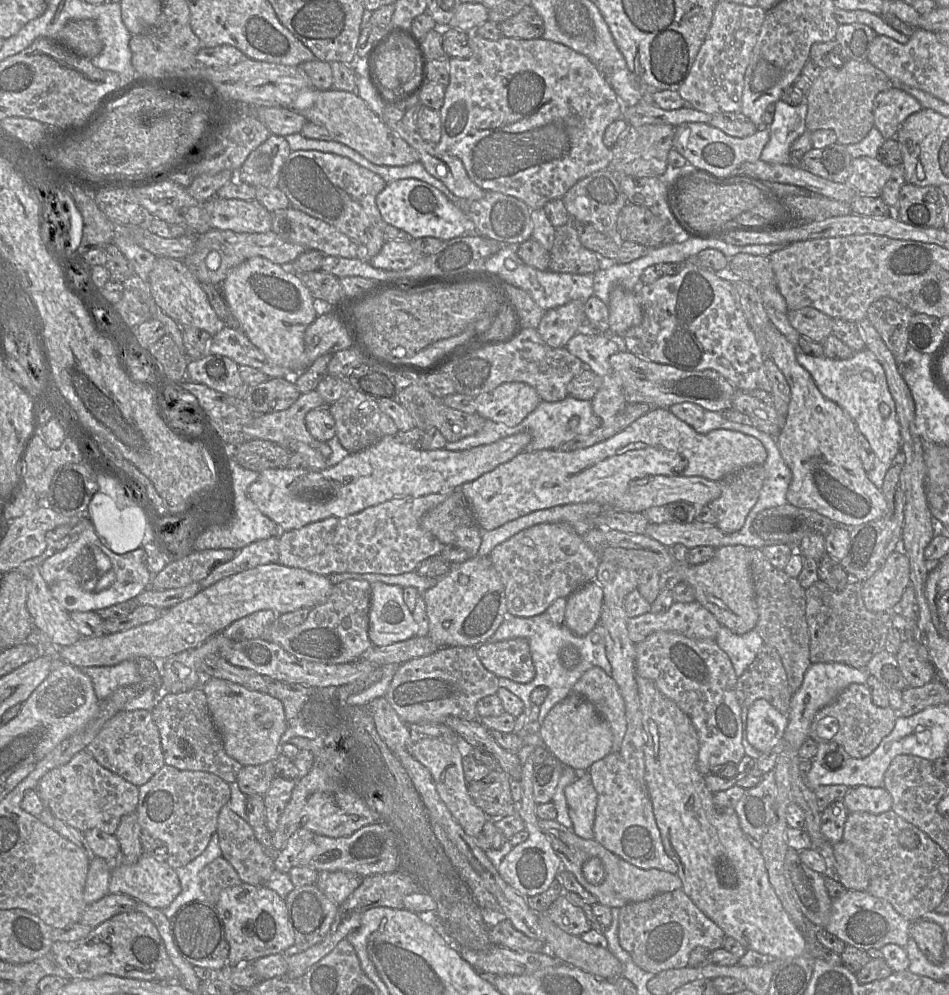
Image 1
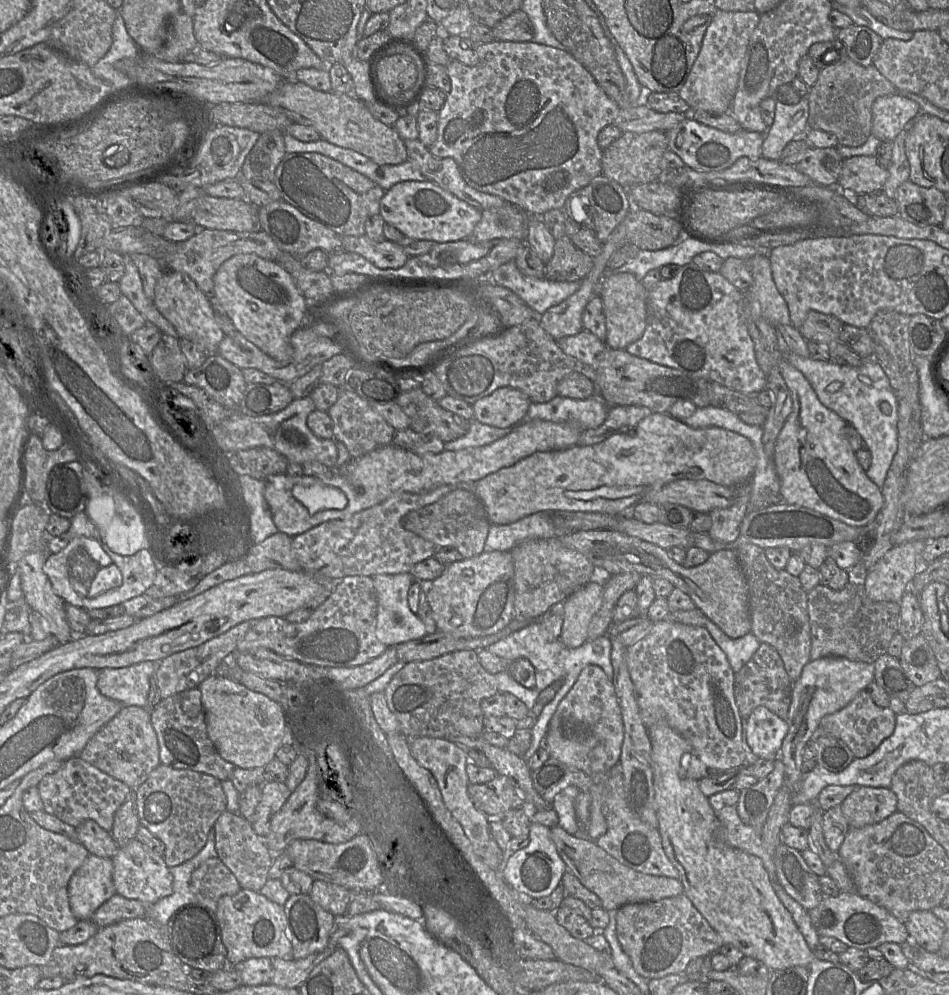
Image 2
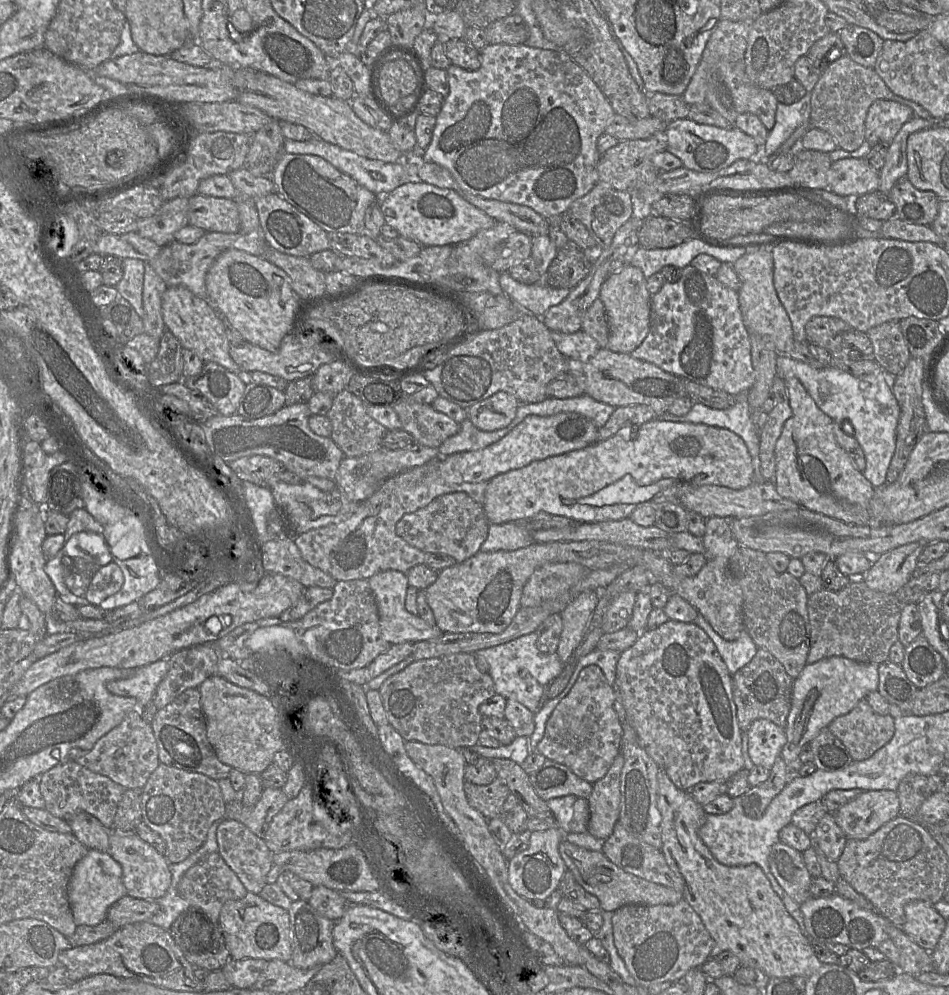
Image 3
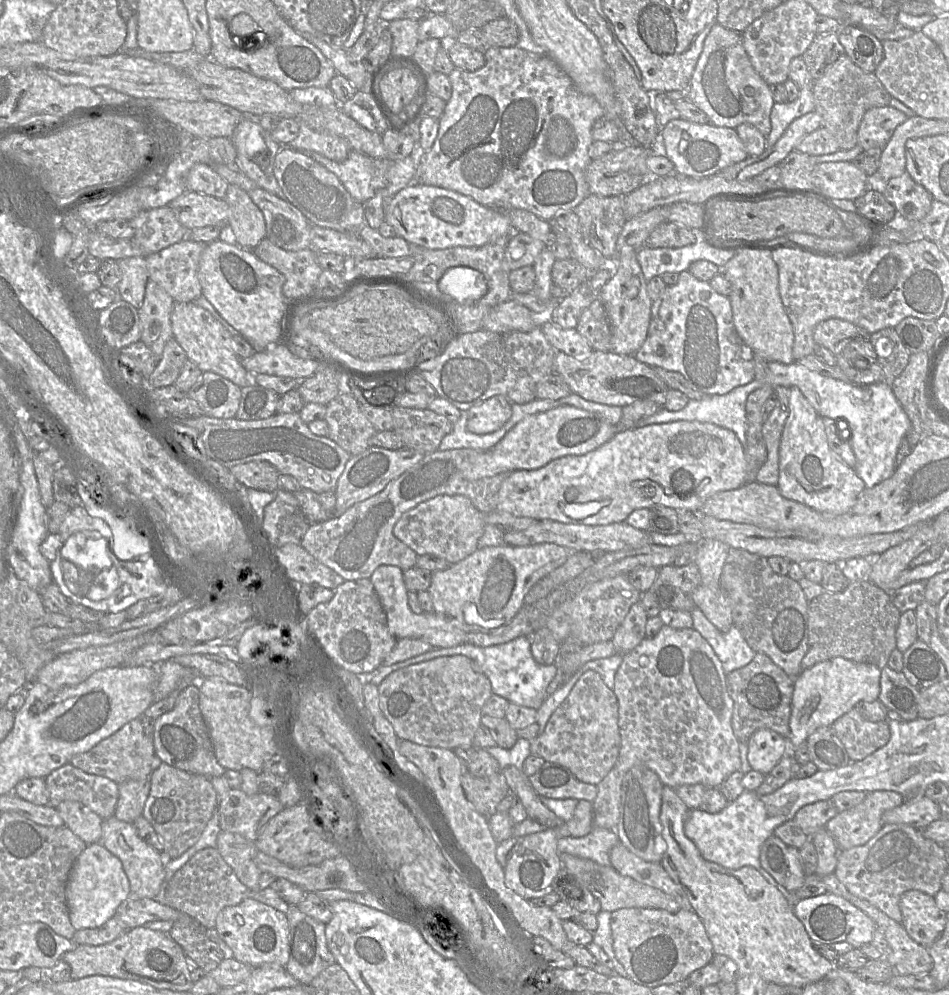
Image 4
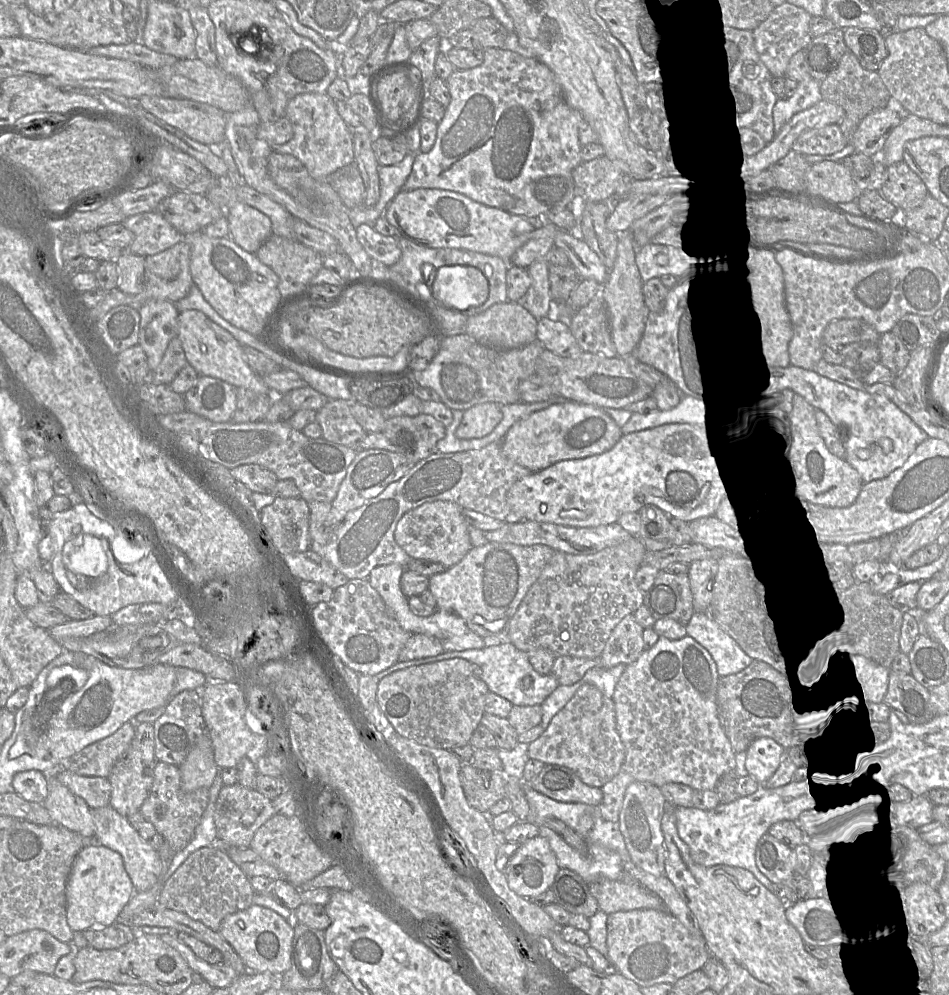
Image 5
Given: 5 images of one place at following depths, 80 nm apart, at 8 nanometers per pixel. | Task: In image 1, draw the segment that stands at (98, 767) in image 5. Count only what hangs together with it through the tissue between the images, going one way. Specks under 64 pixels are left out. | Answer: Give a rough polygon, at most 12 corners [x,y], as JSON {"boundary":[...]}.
{"boundary":[[122,710],[86,747],[140,787],[164,765],[148,710]]}

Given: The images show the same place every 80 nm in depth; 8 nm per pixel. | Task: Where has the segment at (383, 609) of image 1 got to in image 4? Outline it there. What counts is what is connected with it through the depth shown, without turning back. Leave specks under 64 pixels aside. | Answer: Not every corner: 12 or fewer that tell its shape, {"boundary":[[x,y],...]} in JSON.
{"boundary":[[380,565],[369,578],[396,638],[433,648],[467,643],[467,632],[435,612],[409,607],[403,570]]}

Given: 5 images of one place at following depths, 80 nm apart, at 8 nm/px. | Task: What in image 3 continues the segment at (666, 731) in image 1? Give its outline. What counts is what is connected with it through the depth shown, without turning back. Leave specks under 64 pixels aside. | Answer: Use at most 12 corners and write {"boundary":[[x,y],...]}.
{"boundary":[[658,770],[661,851],[715,941],[768,977],[822,965],[757,864],[726,866],[706,813]]}

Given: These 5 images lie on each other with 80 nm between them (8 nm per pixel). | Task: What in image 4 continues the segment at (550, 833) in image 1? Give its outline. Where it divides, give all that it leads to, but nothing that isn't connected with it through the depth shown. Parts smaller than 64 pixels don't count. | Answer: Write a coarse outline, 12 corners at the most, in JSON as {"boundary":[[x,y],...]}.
{"boundary":[[561,853],[562,867],[597,898],[601,910],[655,908],[676,913],[660,889],[611,865]]}

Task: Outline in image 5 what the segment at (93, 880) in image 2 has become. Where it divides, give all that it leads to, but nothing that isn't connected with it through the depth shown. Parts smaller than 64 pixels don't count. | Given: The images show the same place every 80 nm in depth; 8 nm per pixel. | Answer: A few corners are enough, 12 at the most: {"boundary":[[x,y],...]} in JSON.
{"boundary":[[86,845],[66,884],[73,932],[114,923],[134,894],[121,855]]}

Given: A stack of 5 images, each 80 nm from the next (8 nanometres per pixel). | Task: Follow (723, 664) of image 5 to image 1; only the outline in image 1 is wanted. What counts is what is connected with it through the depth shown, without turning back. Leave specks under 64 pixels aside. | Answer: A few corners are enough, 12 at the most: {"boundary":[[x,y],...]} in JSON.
{"boundary":[[721,626],[715,641],[737,678],[764,641],[755,629],[737,635]]}

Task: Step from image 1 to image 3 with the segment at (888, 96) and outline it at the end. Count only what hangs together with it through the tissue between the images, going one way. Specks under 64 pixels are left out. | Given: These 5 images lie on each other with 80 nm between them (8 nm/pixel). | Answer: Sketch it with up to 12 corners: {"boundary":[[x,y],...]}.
{"boundary":[[876,100],[865,119],[865,140],[889,145],[913,110]]}

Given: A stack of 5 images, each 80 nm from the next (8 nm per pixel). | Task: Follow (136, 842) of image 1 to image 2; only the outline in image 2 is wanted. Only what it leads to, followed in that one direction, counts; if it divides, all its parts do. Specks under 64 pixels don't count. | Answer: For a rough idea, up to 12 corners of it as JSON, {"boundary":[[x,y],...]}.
{"boundary":[[133,791],[114,814],[110,834],[118,847],[136,837]]}

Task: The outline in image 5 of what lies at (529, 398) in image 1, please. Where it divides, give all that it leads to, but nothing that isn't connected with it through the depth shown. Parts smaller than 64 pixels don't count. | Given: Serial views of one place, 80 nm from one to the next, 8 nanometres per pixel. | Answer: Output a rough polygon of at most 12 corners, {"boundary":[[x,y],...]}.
{"boundary":[[499,404],[464,411],[456,436],[466,440],[493,432],[502,418]]}

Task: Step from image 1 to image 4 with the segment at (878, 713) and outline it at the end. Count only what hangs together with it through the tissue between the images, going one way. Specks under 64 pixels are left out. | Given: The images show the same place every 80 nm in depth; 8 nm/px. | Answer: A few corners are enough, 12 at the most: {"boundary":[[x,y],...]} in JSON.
{"boundary":[[854,707],[831,726],[852,762],[890,740],[888,720]]}

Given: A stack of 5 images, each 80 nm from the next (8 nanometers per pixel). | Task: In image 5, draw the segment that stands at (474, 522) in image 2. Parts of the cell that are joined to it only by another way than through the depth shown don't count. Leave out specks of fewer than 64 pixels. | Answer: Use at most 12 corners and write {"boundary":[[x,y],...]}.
{"boundary":[[448,500],[406,512],[394,539],[447,569],[473,547],[463,508]]}

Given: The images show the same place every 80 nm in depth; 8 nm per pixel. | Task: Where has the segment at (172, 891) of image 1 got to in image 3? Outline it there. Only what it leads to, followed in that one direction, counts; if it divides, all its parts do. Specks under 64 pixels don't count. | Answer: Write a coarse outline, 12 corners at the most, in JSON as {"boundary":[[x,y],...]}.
{"boundary":[[110,829],[108,853],[126,895],[157,900],[171,883],[164,854]]}

